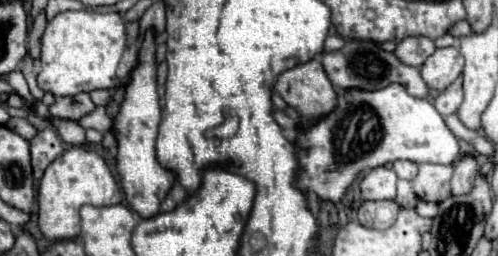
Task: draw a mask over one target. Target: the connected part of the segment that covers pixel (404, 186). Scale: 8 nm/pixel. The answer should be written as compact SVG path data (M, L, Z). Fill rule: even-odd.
M398 181L398 195L396 195L396 203L400 207L414 207L418 203L418 195L414 195L412 183L410 181Z

